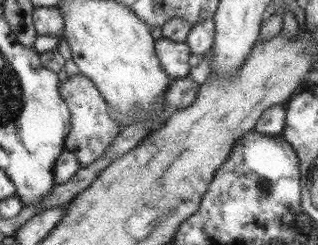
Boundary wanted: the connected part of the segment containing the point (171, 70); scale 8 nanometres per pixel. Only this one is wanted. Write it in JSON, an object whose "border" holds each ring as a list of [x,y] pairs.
{"border":[[[160,38],[153,41],[153,48],[161,70],[169,81],[187,77],[191,68],[188,64],[191,51],[185,41],[173,42]]]}

